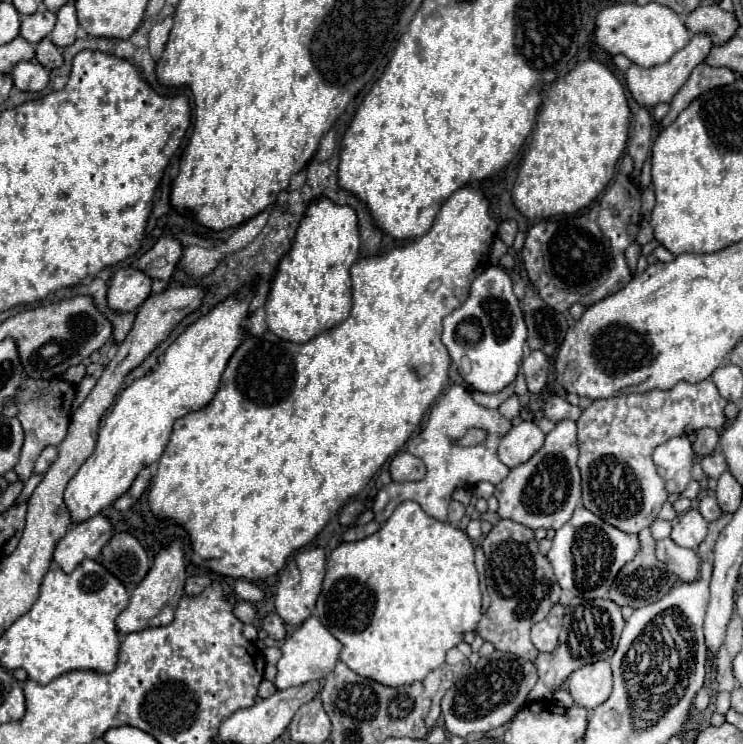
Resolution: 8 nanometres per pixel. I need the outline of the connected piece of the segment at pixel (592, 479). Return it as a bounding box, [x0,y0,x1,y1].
[577,380,727,534]

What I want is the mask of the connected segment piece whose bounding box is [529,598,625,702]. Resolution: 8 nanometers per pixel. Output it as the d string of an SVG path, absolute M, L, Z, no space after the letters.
M573 598L565 606L565 616L563 616L563 624L561 624L557 650L553 650L551 654L539 654L535 660L539 680L529 694L529 700L533 700L533 702L535 700L551 700L553 692L563 686L563 682L569 678L569 674L573 670L593 664L597 660L611 658L619 644L623 626L625 626L625 620L621 616L621 608L619 608L619 604L613 604L613 600L601 598L601 600L585 602L581 598Z

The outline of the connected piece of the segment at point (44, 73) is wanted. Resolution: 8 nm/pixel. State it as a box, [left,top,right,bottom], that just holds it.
[11,60,49,92]

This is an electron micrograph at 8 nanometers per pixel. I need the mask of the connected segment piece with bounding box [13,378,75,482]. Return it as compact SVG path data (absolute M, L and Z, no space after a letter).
M51 378L51 380L27 380L27 384L17 392L17 408L19 408L19 422L25 430L25 444L21 450L19 464L13 468L19 480L27 482L29 476L33 474L33 464L41 450L49 444L59 446L61 440L67 434L67 426L71 420L71 402L75 398L75 386L61 380L61 378Z

